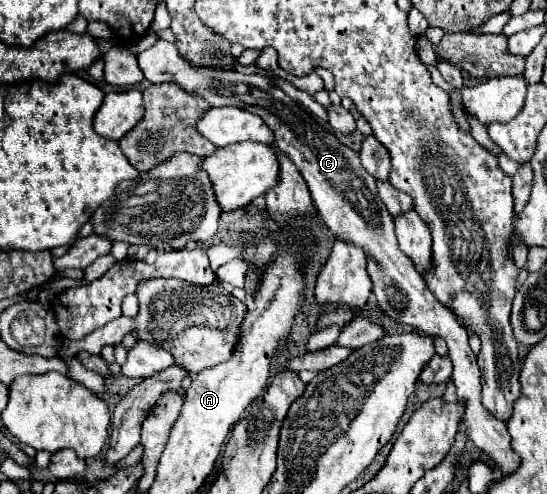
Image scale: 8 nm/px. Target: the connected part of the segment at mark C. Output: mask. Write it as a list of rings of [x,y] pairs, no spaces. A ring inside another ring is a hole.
[[[159,39],[153,47],[137,55],[139,67],[149,83],[175,83],[187,93],[201,95],[211,107],[239,107],[255,113],[265,121],[265,125],[275,135],[275,145],[285,151],[285,155],[295,163],[307,187],[311,191],[311,199],[319,209],[323,221],[331,229],[331,233],[345,241],[347,245],[357,245],[365,249],[367,255],[367,273],[373,281],[373,293],[379,301],[381,311],[403,325],[413,329],[433,333],[445,339],[449,347],[449,359],[453,361],[451,379],[457,385],[457,397],[465,405],[465,431],[469,439],[479,447],[491,461],[497,465],[501,475],[513,473],[521,459],[511,449],[511,437],[507,433],[505,423],[491,417],[487,409],[481,405],[481,373],[477,365],[477,357],[471,351],[467,339],[467,331],[457,323],[451,309],[447,309],[441,301],[433,297],[427,289],[423,277],[415,271],[411,259],[399,251],[395,239],[395,221],[385,209],[385,203],[377,195],[375,179],[361,167],[359,155],[337,141],[337,137],[321,123],[317,123],[311,115],[307,115],[291,97],[287,97],[281,89],[273,87],[269,79],[261,75],[243,75],[235,69],[213,69],[213,67],[195,67],[189,63],[173,43]]]

